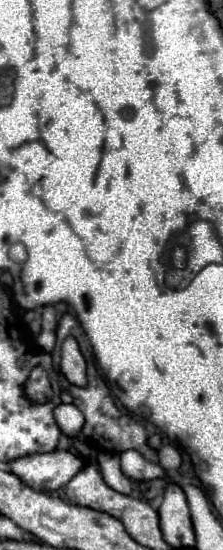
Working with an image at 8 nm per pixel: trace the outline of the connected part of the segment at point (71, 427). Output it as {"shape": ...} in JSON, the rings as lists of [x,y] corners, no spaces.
{"shape":[[[58,405],[54,409],[58,417],[58,427],[66,437],[80,437],[80,429],[84,427],[84,415],[76,405]]]}

